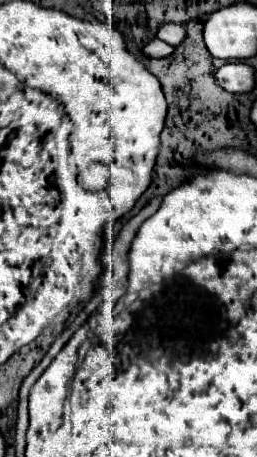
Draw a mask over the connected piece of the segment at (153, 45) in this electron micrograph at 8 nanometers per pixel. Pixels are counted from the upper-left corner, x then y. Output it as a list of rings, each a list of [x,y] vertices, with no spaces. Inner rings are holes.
[[[151,39],[145,47],[143,47],[143,55],[147,57],[167,57],[169,53],[173,53],[173,47],[163,43],[161,39]]]

